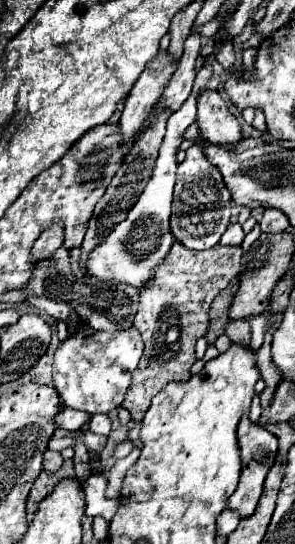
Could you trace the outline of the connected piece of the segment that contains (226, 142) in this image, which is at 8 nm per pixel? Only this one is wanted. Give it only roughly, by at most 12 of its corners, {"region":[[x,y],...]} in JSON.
{"region":[[216,90],[198,98],[202,136],[210,144],[236,146],[240,122]]}

